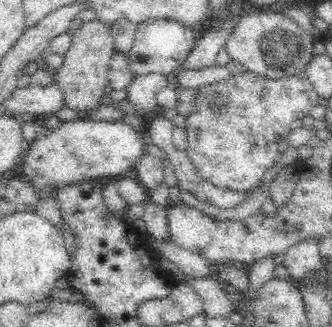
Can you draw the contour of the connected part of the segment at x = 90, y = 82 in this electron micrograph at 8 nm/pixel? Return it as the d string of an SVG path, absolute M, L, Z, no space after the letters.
M96 19L83 23L72 33L71 46L64 55L65 62L56 70L55 82L62 88L67 107L75 112L91 112L101 104L101 96L105 94L104 88L108 84L111 56L115 53L112 27Z

